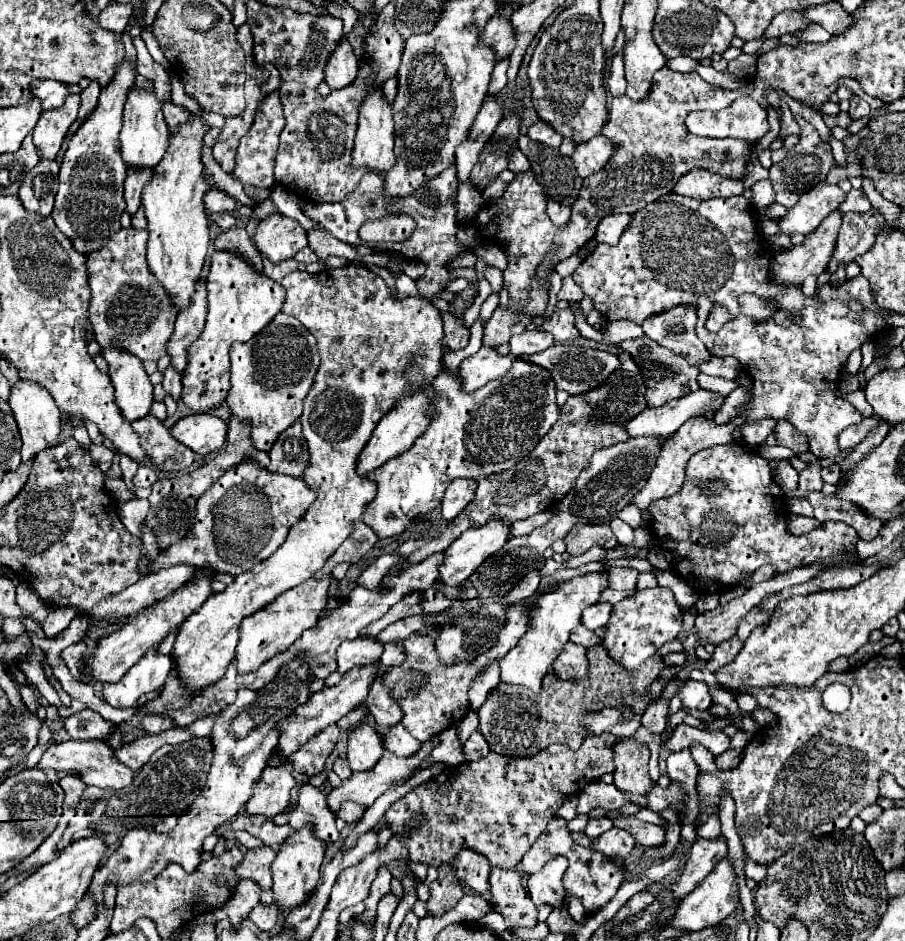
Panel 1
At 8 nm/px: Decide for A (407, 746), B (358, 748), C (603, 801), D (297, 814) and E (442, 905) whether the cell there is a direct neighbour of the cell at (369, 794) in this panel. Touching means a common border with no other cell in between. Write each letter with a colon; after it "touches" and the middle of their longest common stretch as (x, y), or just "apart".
A: touches (402, 756)
B: touches (374, 763)
C: apart
D: touches (328, 807)
E: apart

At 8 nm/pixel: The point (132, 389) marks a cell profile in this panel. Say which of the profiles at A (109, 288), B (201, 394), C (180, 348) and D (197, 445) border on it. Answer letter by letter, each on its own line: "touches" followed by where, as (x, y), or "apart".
A: touches (124, 351)
B: apart
C: apart
D: apart

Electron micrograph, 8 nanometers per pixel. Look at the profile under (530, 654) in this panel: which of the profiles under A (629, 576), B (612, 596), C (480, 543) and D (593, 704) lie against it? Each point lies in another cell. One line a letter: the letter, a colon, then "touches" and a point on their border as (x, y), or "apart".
A: touches (607, 578)
B: touches (600, 594)
C: apart
D: touches (526, 687)

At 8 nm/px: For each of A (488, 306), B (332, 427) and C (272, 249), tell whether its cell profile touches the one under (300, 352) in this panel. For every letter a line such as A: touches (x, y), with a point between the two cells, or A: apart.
A: apart
B: touches (318, 354)
C: apart

